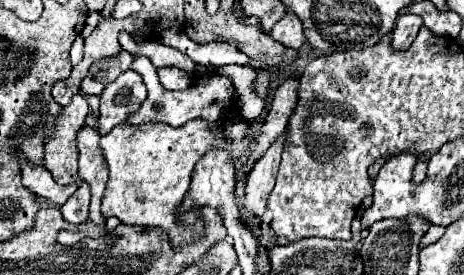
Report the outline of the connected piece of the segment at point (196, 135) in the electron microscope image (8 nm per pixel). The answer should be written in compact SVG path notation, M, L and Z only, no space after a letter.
M234 92L232 100L228 100L228 108L224 108L220 120L212 124L214 128L210 130L204 120L190 120L180 128L172 128L162 122L138 126L120 124L112 128L112 132L100 136L100 150L110 170L102 198L104 218L116 216L124 224L164 228L172 246L190 244L192 236L200 236L200 232L204 232L204 220L198 216L194 224L182 224L180 218L186 212L180 212L180 200L188 196L192 168L196 166L196 160L208 152L208 148L224 148L232 156L232 162L238 162L250 154L258 118L246 120L240 114L238 100L240 96Z

